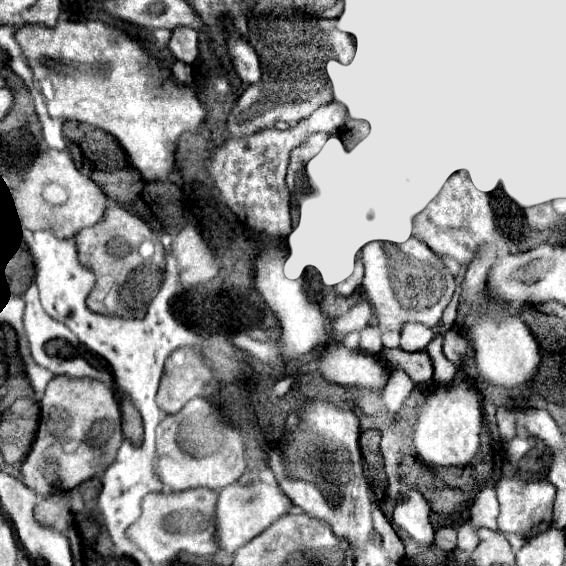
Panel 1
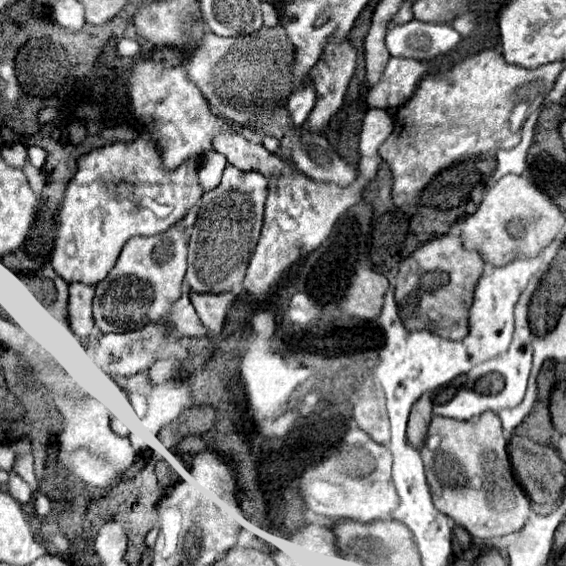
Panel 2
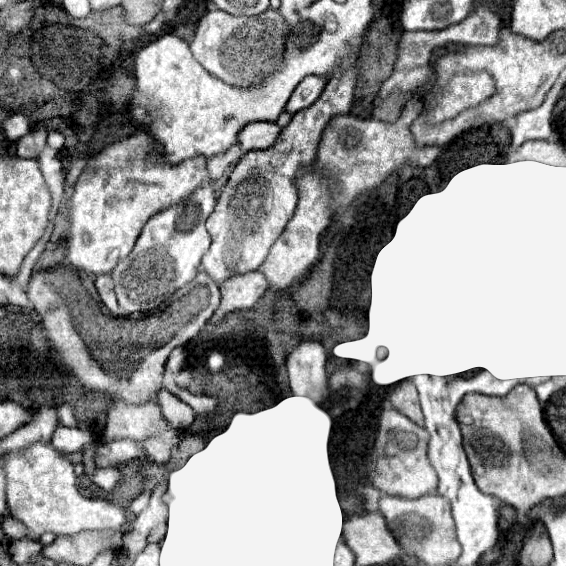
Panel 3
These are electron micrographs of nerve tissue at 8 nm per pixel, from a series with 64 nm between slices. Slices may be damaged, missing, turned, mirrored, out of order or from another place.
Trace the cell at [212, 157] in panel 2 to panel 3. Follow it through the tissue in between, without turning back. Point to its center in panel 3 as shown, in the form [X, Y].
[217, 164]

